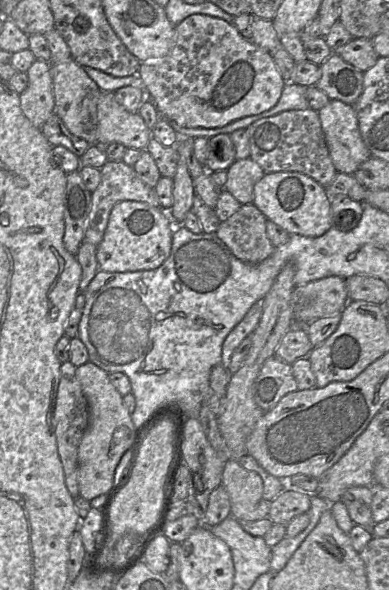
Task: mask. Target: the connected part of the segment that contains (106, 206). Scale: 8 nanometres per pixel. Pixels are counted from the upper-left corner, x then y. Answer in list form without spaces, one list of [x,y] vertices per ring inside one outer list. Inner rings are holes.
[[[122,160],[109,161],[99,169],[101,172],[101,182],[92,192],[92,207],[87,220],[83,242],[92,243],[96,246],[100,244],[106,230],[112,208],[118,202],[132,200],[147,203],[153,207],[161,207],[160,201],[154,188],[145,184],[137,175],[132,166],[127,165]]]

